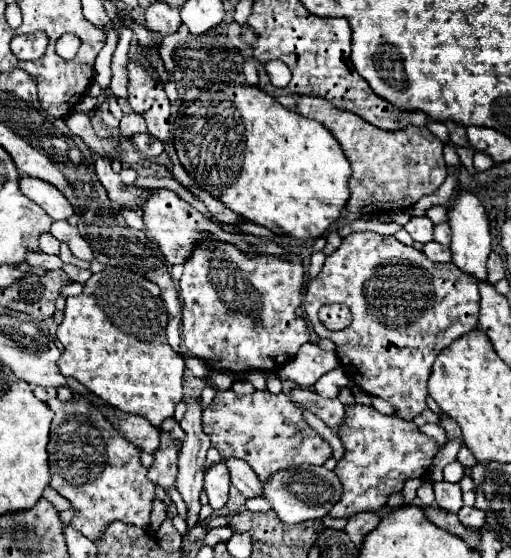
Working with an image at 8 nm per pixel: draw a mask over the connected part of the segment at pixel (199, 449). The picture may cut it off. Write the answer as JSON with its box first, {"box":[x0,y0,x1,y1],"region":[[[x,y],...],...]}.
{"box":[176,397,210,533],"region":[[[192,397],[188,403],[186,403],[186,413],[184,413],[184,419],[180,421],[180,427],[182,431],[186,433],[184,437],[184,443],[182,443],[182,449],[180,449],[180,457],[178,457],[178,477],[176,477],[176,489],[178,493],[182,495],[184,503],[186,503],[186,509],[188,509],[188,517],[186,517],[186,533],[190,533],[196,523],[198,523],[198,513],[200,513],[200,491],[204,487],[204,461],[206,461],[206,451],[210,449],[208,445],[208,435],[200,429],[200,417],[202,417],[202,403],[200,403],[200,397]]]}

